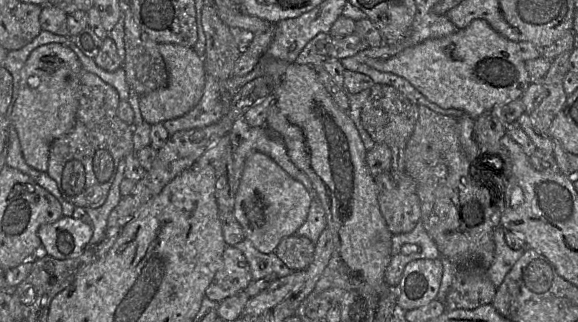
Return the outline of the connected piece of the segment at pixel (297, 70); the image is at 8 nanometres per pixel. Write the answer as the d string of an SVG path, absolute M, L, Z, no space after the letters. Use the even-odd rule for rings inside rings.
M264 54L260 59L261 68L263 76L269 76L274 83L274 101L269 108L266 125L280 135L294 165L311 180L325 211L327 228L334 237L331 258L311 294L318 296L329 288L354 290L368 285L380 296L386 285L385 271L391 261L393 234L381 214L378 187L366 163L367 150L353 120L333 101L313 66L276 60Z

